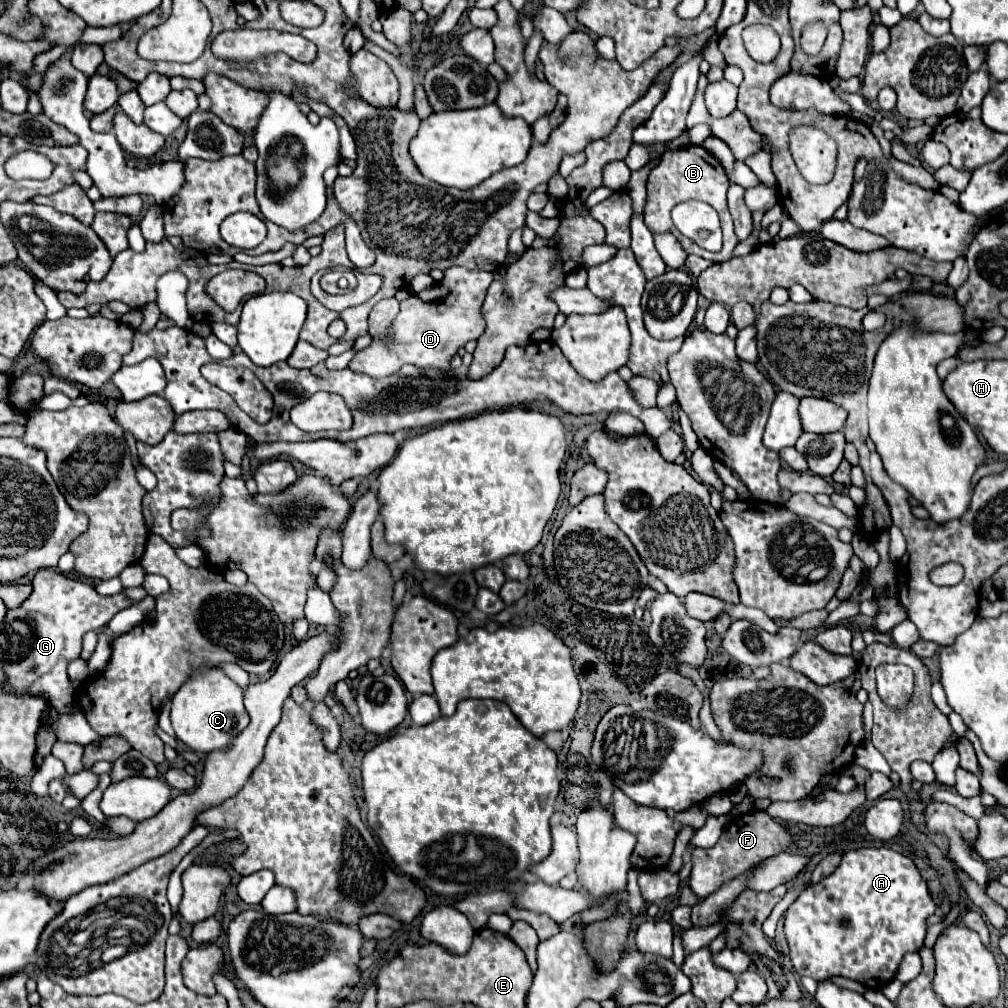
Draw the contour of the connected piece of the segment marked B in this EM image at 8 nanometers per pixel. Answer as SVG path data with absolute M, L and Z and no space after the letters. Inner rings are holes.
M686 146L680 150L670 150L662 156L660 164L650 172L646 186L648 186L648 198L646 198L646 206L644 206L644 222L652 234L672 232L688 254L696 254L696 256L702 256L702 258L712 260L712 262L724 262L724 260L732 258L734 248L738 244L738 238L734 236L732 216L730 216L728 206L726 206L728 178L724 174L724 168L716 162L716 158L712 158L712 154L708 154L702 146ZM682 200L700 200L700 202L706 202L712 208L716 208L716 212L722 218L722 230L724 230L724 248L720 252L714 254L714 252L708 252L704 248L698 248L692 240L682 238L682 234L674 228L674 224L670 220L670 212Z

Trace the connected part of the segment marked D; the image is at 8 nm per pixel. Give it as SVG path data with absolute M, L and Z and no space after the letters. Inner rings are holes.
M462 266L448 268L442 282L400 302L400 314L392 326L392 340L388 344L372 340L366 350L352 358L348 368L372 378L388 378L388 374L396 374L396 370L404 364L450 370L450 360L458 354L458 350L468 340L484 334L484 318L480 308L492 280L494 276L490 272L472 272Z

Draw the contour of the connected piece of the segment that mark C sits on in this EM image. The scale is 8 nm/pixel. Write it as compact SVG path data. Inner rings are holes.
M216 666L202 668L172 696L172 728L176 738L198 754L228 750L232 740L248 726L248 712L242 702L242 688Z

